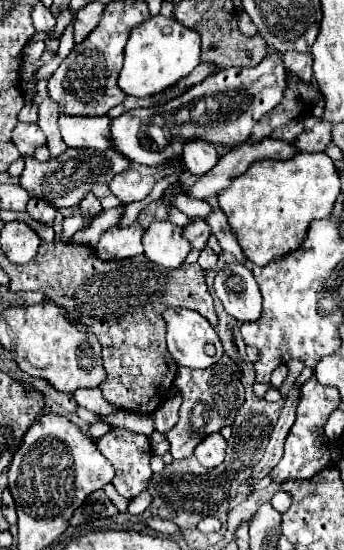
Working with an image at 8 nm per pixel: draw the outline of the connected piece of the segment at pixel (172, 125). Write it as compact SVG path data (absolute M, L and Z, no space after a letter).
M265 56L263 62L253 68L219 70L217 74L213 74L213 78L205 78L205 82L191 86L191 90L183 92L179 98L173 98L153 108L135 108L123 112L111 124L113 146L117 146L117 150L127 158L131 158L133 162L141 162L147 166L157 166L165 158L181 156L183 144L187 140L205 140L211 142L213 146L223 146L225 150L241 146L249 138L253 126L281 102L281 98L285 96L285 88L287 88L287 70L277 56Z

